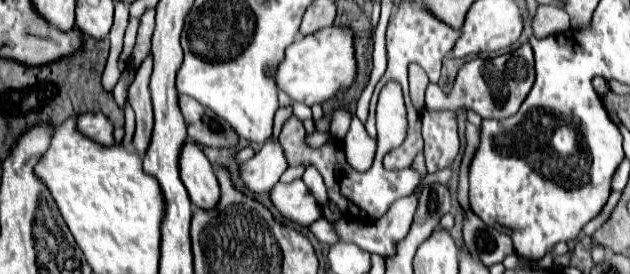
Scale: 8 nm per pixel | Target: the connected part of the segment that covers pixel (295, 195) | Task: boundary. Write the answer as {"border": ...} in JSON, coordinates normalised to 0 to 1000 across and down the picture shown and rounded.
{"border":[[[465,657],[459,672],[440,664],[430,693],[430,730],[452,796],[481,825],[490,825],[513,788],[506,737],[481,657]]]}

